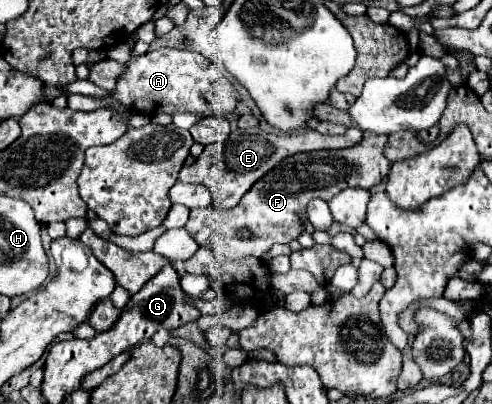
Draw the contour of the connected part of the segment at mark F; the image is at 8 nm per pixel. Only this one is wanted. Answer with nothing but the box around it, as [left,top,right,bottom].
[186,134,390,258]

